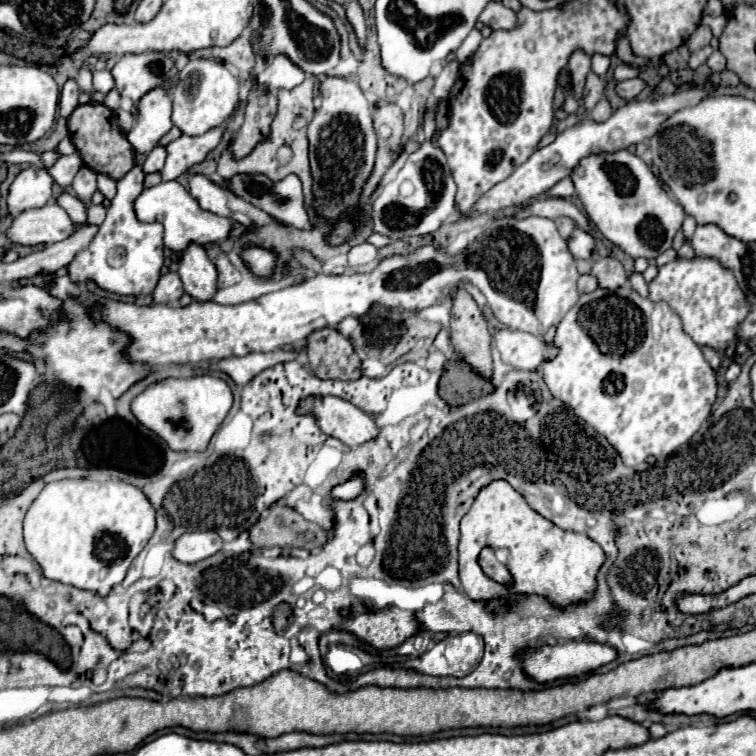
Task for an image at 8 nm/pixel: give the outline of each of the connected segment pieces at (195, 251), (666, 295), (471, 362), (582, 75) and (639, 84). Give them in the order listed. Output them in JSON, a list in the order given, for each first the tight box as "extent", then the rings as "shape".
[{"extent":[178,244,218,302],"shape":[[[190,244],[180,260],[178,270],[184,292],[192,296],[196,302],[208,302],[214,298],[218,286],[216,286],[216,266],[208,258],[206,250],[198,244]]]},{"extent":[648,258,752,354],"shape":[[[676,258],[658,268],[654,280],[648,282],[648,298],[652,302],[668,302],[682,318],[684,332],[698,344],[724,354],[726,348],[736,340],[738,326],[748,316],[752,306],[740,290],[734,272],[722,266],[716,258]]]},{"extent":[450,290,492,378],"shape":[[[458,290],[452,298],[450,340],[456,354],[482,378],[492,378],[492,334],[488,324],[466,290]]]},{"extent":[568,50,590,100],"shape":[[[576,50],[576,52],[570,56],[568,70],[570,70],[570,76],[572,76],[574,94],[576,94],[578,100],[580,100],[582,88],[584,88],[584,80],[586,80],[586,74],[590,72],[590,56],[588,56],[584,50]]]},{"extent":[616,78,646,100],"shape":[[[632,78],[632,80],[624,80],[616,84],[616,94],[624,100],[634,100],[642,90],[644,90],[646,82],[642,78]]]}]

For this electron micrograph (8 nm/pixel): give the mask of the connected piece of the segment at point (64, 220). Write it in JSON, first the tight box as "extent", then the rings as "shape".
{"extent":[6,202,76,246],"shape":[[[50,202],[44,208],[22,212],[16,220],[10,222],[6,234],[14,244],[36,246],[62,242],[72,236],[74,230],[76,224],[70,220],[66,210],[56,202]]]}

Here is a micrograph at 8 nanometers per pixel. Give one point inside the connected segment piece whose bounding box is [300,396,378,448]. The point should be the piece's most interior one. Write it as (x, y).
(344, 421)

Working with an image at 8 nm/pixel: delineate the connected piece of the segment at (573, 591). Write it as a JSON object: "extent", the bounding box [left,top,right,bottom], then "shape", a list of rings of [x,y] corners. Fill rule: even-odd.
{"extent":[460,480,606,612],"shape":[[[492,480],[478,492],[472,508],[460,522],[460,530],[460,582],[464,586],[464,594],[468,598],[486,600],[488,612],[506,610],[510,598],[522,594],[542,596],[560,608],[582,604],[594,594],[596,574],[606,560],[600,544],[584,534],[562,530],[550,520],[542,518],[506,480]],[[484,546],[510,548],[508,570],[514,576],[514,586],[510,590],[486,578],[478,566],[478,554]]]}

